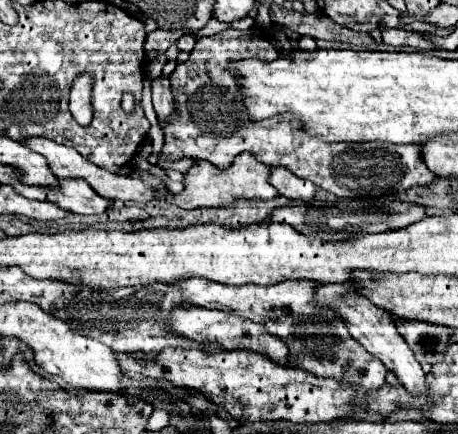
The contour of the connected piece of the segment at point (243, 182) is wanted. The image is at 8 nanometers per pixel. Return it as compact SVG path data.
M243 153L235 157L233 165L229 169L217 169L207 161L193 161L191 169L185 173L183 179L183 191L181 193L171 193L165 191L165 199L181 209L197 209L197 207L221 207L221 205L231 205L237 199L263 199L269 201L277 197L275 187L269 185L267 175L269 167L259 163L253 155Z

